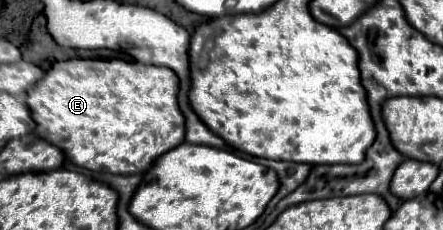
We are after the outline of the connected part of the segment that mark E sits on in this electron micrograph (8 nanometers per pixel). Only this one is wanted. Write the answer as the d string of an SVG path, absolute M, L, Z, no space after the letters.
M61 60L47 72L45 80L27 92L25 104L33 112L37 124L35 134L63 150L65 158L75 166L93 172L111 174L143 174L157 156L179 146L185 140L185 118L177 108L177 76L165 66L147 66L125 60Z

